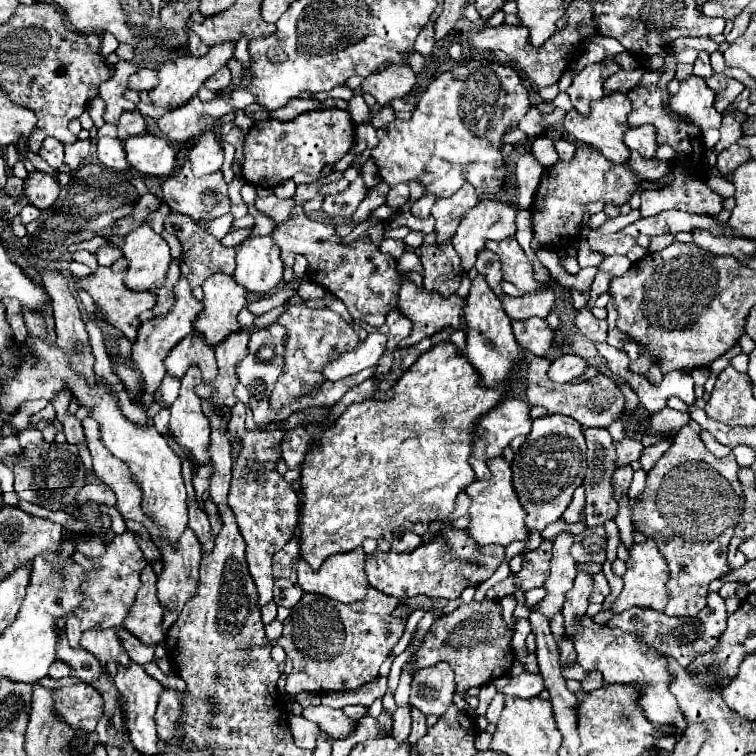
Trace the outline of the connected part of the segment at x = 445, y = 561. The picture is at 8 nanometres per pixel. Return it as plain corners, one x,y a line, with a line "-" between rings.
446,524
430,542
420,544
408,554
378,554
378,550
366,554
366,574
370,586
388,596
412,598
422,594
428,598
456,600
464,586
476,586
488,580
502,562
502,546
476,546
476,542
468,538
466,529
456,530

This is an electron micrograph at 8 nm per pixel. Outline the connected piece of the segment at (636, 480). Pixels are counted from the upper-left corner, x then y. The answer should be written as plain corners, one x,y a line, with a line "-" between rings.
636,470
634,472
634,476
632,476
632,486
630,486
630,492
628,492
628,496
630,496
630,502
634,502
638,496
640,496
640,492
644,490
644,486
646,486
646,470

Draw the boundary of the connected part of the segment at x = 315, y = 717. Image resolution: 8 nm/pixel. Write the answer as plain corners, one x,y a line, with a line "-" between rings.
308,706
302,710
302,714
306,720
318,724
324,732
328,732
334,740
344,740
350,736
350,732
354,732
354,728
358,726
358,720
348,720
346,714
342,710
330,708
330,706

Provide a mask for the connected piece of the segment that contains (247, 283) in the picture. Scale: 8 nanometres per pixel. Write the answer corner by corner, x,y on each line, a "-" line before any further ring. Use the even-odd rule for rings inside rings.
272,236
248,238
236,248
236,272
234,280
248,292
268,296
282,280
280,250

